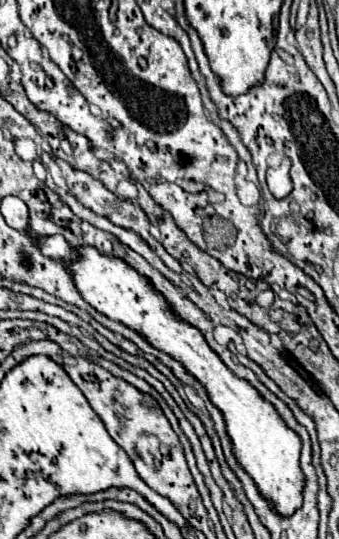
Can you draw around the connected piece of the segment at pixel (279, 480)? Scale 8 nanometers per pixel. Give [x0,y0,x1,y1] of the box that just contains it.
[40,234,306,518]

